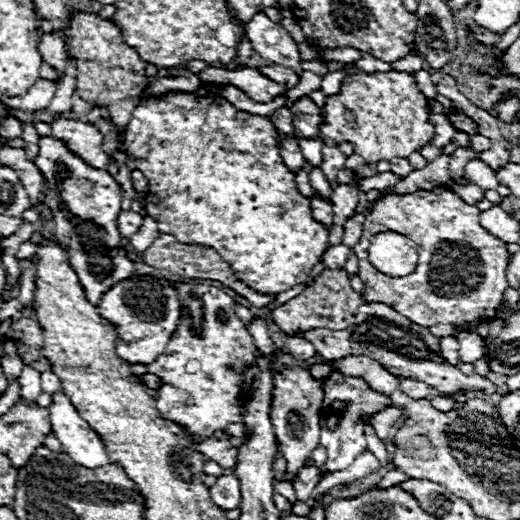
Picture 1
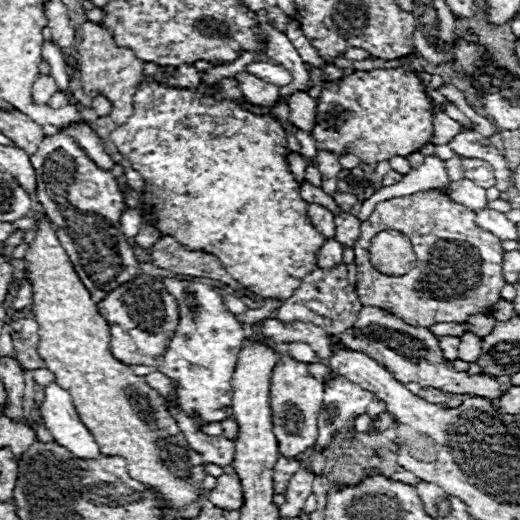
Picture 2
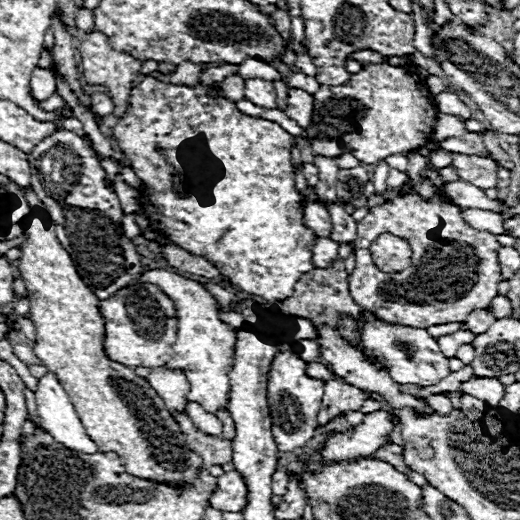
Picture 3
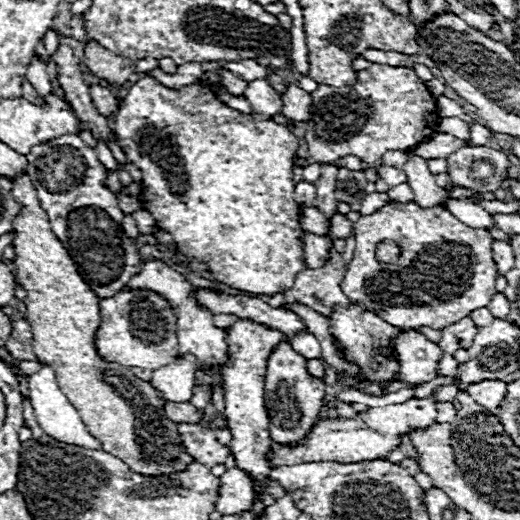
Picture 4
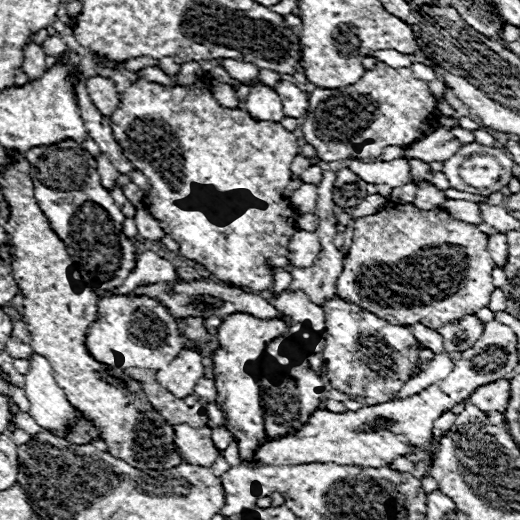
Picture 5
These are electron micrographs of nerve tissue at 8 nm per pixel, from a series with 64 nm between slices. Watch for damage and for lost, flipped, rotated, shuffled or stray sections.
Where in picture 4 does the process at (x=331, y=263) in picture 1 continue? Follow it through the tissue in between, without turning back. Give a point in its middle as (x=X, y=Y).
(x=316, y=247)

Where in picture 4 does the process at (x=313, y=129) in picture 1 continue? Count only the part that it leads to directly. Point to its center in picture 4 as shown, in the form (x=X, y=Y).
(x=297, y=105)

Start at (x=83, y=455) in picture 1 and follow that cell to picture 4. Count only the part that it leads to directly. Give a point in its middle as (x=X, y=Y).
(x=52, y=408)

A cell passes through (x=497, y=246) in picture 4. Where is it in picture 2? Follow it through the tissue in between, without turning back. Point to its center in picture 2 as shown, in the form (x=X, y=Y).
(x=514, y=262)

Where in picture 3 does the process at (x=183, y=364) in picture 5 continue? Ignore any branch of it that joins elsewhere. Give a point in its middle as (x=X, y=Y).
(x=173, y=385)

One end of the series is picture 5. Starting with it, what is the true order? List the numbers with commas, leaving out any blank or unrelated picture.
5, 4, 3, 2, 1

